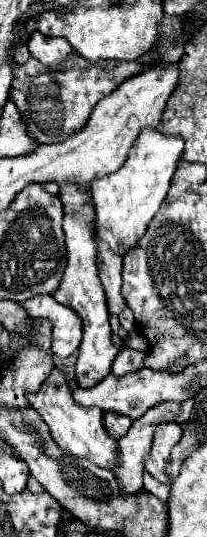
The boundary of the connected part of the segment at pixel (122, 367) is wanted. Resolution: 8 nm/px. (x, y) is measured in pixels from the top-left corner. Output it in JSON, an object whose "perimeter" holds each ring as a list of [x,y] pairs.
{"perimeter":[[[124,348],[116,356],[110,372],[114,376],[124,376],[124,374],[130,374],[130,372],[138,372],[138,370],[144,368],[144,360],[146,360],[146,352],[136,352],[136,350]]]}

